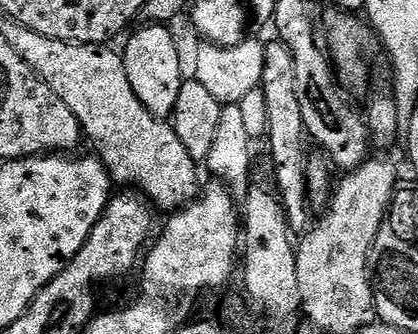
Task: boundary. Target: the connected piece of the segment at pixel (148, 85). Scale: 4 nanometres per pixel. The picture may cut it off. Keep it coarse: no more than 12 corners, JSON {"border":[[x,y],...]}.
{"border":[[165,25],[123,50],[127,81],[155,118],[172,116],[181,51]]}

